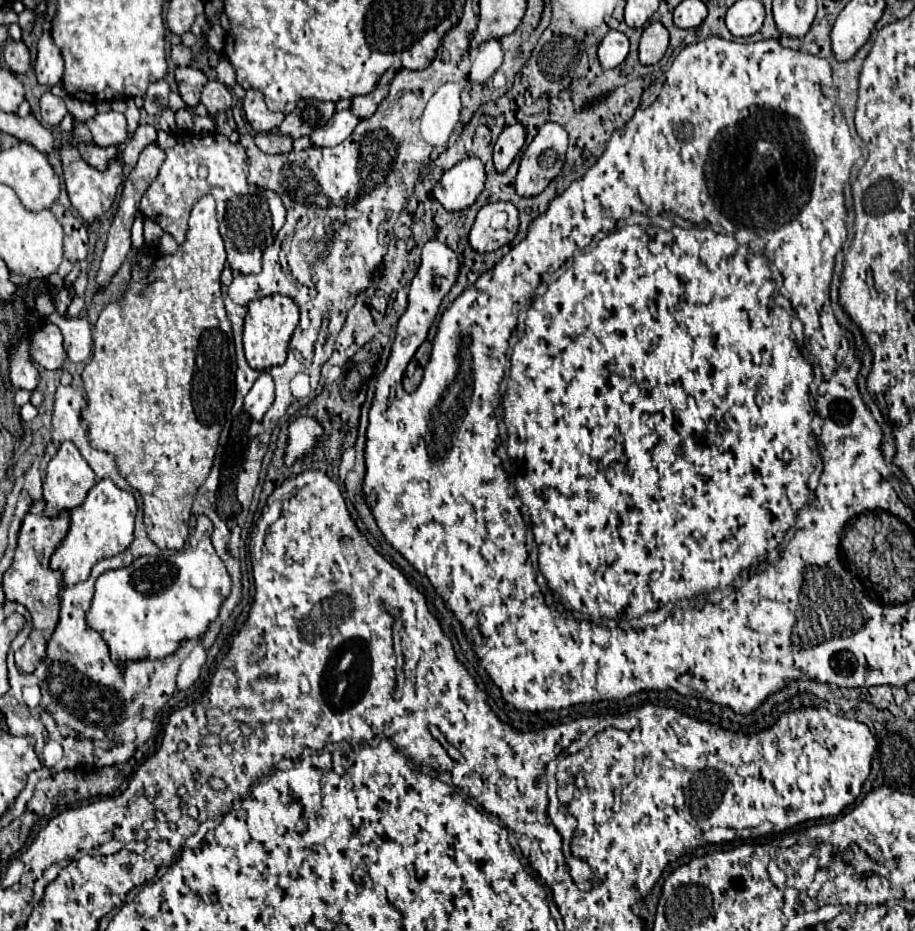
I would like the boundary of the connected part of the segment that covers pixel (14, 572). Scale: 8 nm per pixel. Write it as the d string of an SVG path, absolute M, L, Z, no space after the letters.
M32 504L30 512L24 516L20 532L18 532L18 544L14 550L14 558L10 568L4 572L2 588L8 600L20 602L26 606L26 610L32 616L32 632L26 638L24 646L14 654L16 656L16 668L24 674L34 672L34 668L40 664L40 660L46 656L46 642L52 636L56 624L58 624L58 612L60 612L60 590L62 590L62 574L58 570L50 570L48 562L52 552L58 548L58 544L64 540L68 532L70 516L58 514L56 518L48 518L42 510L38 510L38 504Z

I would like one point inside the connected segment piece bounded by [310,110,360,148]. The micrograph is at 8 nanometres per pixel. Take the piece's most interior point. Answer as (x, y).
(339, 127)

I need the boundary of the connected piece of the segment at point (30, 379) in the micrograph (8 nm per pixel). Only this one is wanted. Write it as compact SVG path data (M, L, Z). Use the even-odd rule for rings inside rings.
M22 336L18 348L16 348L16 354L14 354L14 360L10 362L10 382L16 386L16 388L22 388L22 390L28 390L32 392L38 384L38 372L34 368L34 362L30 362L30 356L28 356L28 346L30 346L30 340L28 336Z

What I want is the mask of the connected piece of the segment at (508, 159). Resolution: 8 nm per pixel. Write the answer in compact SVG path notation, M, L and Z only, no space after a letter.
M522 124L506 126L500 134L500 138L494 144L494 168L498 174L506 172L506 168L512 164L520 148L524 146L526 138L526 128Z

